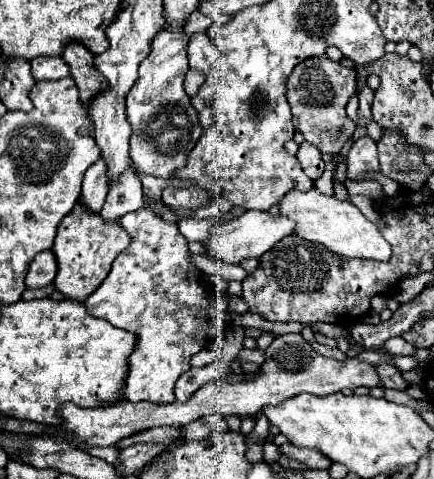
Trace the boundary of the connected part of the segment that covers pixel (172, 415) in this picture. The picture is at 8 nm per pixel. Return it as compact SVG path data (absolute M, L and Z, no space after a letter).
M289 333L289 335L279 335L273 339L273 343L265 351L265 363L263 367L247 379L241 381L209 381L201 389L197 389L185 403L173 401L173 403L117 403L117 405L107 405L107 407L95 407L95 409L83 409L77 407L75 403L63 403L59 407L59 415L63 417L63 431L69 431L75 439L85 441L87 445L117 445L121 439L151 429L151 427L161 427L161 425L175 425L183 427L187 423L197 421L199 417L221 413L223 417L227 415L255 415L267 405L279 405L281 401L295 397L299 393L315 393L315 395L327 395L327 393L337 393L343 389L355 389L355 387L381 387L377 379L375 365L367 365L359 361L357 357L347 359L347 361L335 361L319 355L305 339L301 333Z

